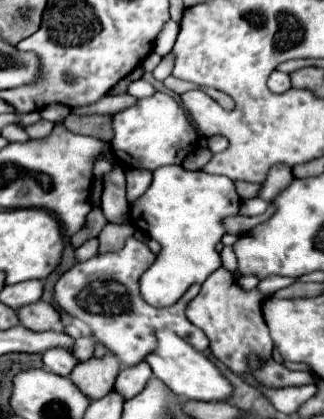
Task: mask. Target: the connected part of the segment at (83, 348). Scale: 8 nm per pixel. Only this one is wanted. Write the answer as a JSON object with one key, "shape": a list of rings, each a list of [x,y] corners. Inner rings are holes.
{"shape":[[[82,336],[82,338],[78,338],[78,340],[74,342],[74,346],[72,346],[72,354],[76,356],[78,362],[86,362],[86,360],[92,358],[94,342],[96,342],[96,340],[94,340],[92,336]]]}

